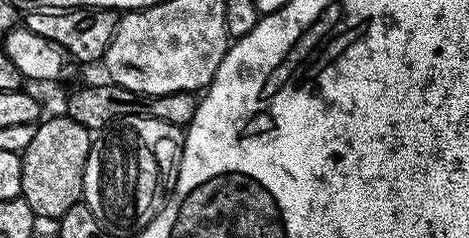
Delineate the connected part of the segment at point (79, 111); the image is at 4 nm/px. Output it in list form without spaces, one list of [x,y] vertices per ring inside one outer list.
[[[112,82],[104,83],[89,84],[86,88],[77,88],[70,94],[64,111],[72,120],[79,122],[79,126],[90,130],[104,130],[114,120],[122,120],[125,116],[146,116],[184,129],[195,118],[199,99],[197,92],[172,92],[171,94],[148,96],[142,92],[132,92]]]

